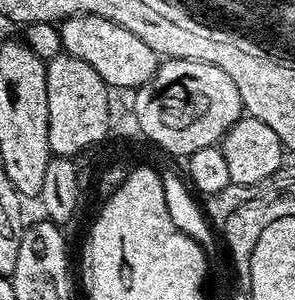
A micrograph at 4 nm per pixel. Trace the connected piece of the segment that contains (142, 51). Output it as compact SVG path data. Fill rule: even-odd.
M68 16L58 25L58 29L63 43L62 51L66 55L81 58L81 62L89 62L89 66L93 66L93 70L101 74L108 89L138 90L149 83L160 66L160 57L149 50L149 46L145 46L145 42L141 42L137 34L129 34L129 30L100 16Z

